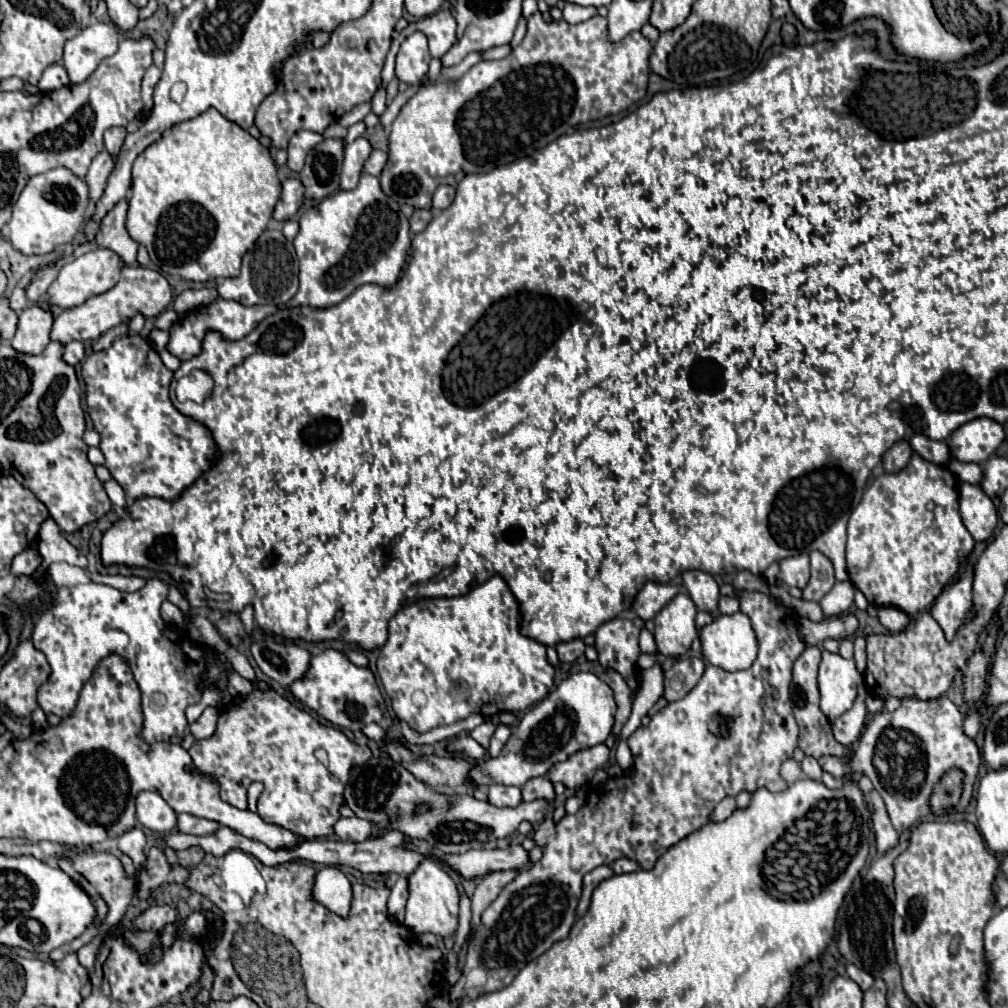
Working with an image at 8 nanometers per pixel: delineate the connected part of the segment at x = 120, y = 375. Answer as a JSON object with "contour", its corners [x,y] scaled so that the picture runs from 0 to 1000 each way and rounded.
{"contour":[[[140,333],[114,335],[106,347],[92,349],[82,359],[82,377],[86,383],[86,409],[92,417],[92,425],[100,431],[100,448],[104,450],[104,462],[110,472],[122,482],[128,496],[140,492],[156,492],[174,496],[189,482],[203,466],[213,458],[215,444],[205,425],[186,413],[182,413],[168,397],[168,379],[172,369],[164,365],[158,351]]]}

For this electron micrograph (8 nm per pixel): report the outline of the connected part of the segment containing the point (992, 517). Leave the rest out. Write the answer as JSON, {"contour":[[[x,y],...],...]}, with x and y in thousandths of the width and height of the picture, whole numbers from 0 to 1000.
{"contour":[[[955,480],[953,482],[953,514],[963,532],[969,538],[979,536],[989,522],[989,506],[981,492],[969,480]]]}

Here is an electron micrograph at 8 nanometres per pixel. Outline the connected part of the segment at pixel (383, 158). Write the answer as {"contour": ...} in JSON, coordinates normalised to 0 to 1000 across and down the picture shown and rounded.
{"contour":[[[370,149],[368,155],[366,155],[366,159],[362,161],[360,171],[368,173],[368,175],[378,175],[382,163],[384,163],[384,153],[380,149]]]}

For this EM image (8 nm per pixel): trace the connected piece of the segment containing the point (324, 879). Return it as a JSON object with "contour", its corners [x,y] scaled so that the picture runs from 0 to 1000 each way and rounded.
{"contour":[[[322,859],[314,865],[311,889],[314,895],[318,895],[334,909],[344,911],[350,893],[350,883],[348,883],[348,875],[336,861]]]}

